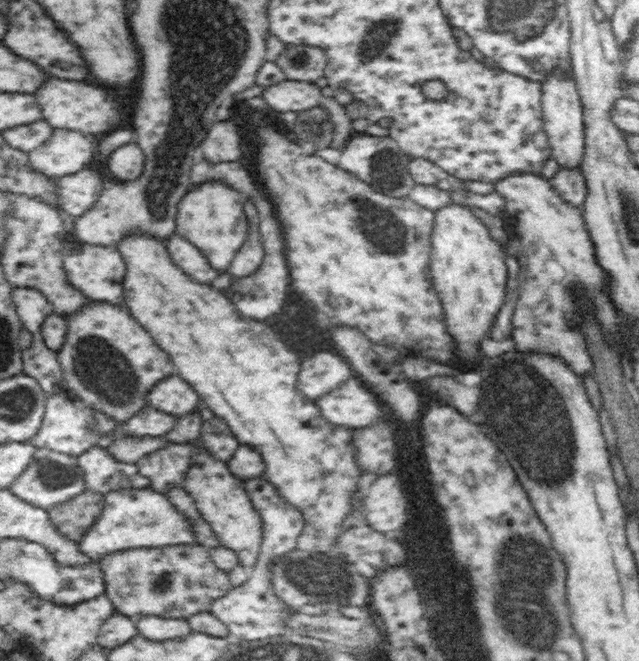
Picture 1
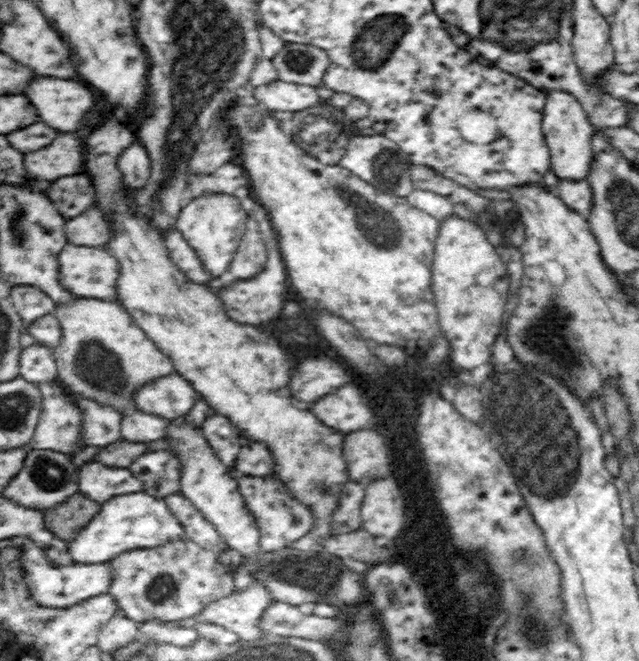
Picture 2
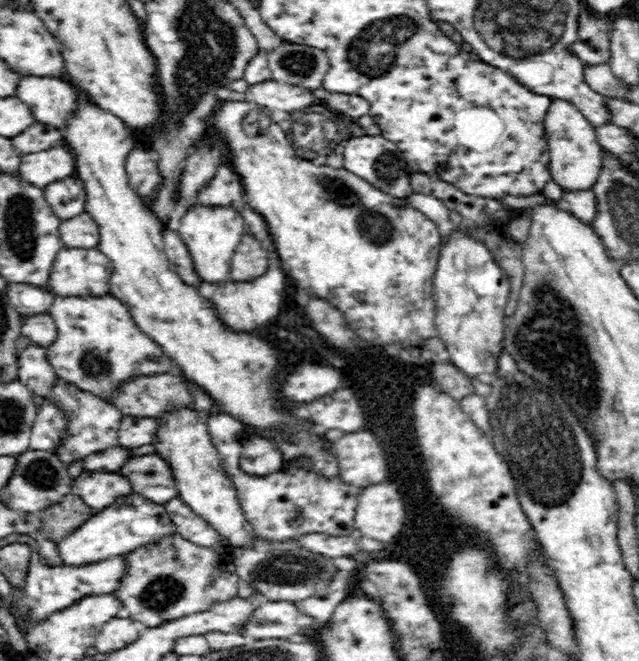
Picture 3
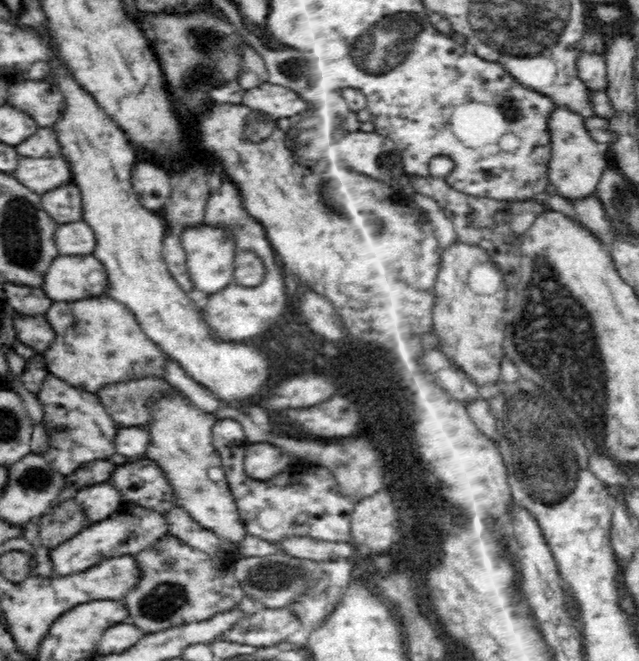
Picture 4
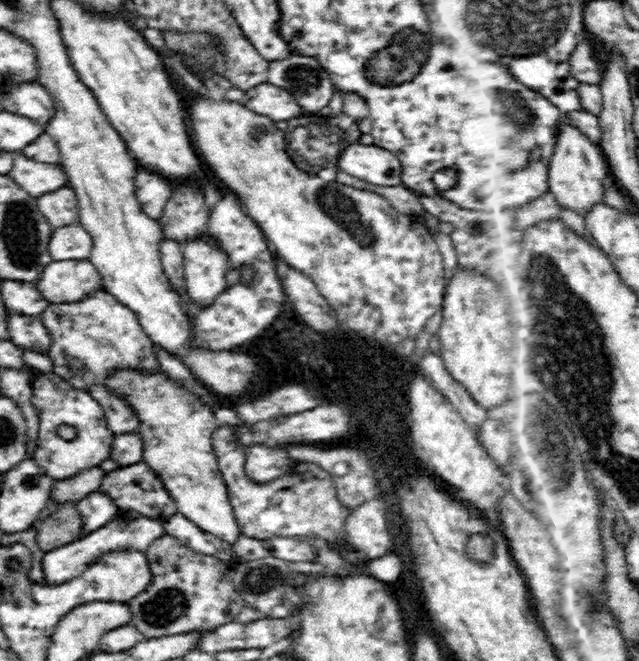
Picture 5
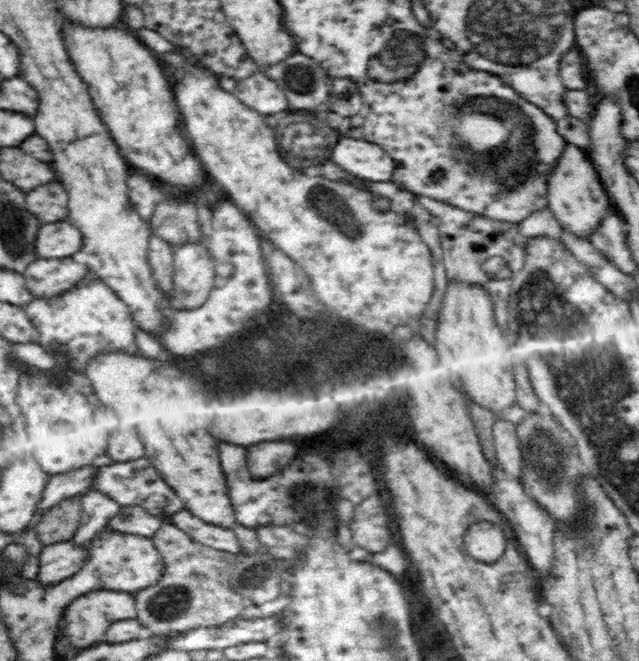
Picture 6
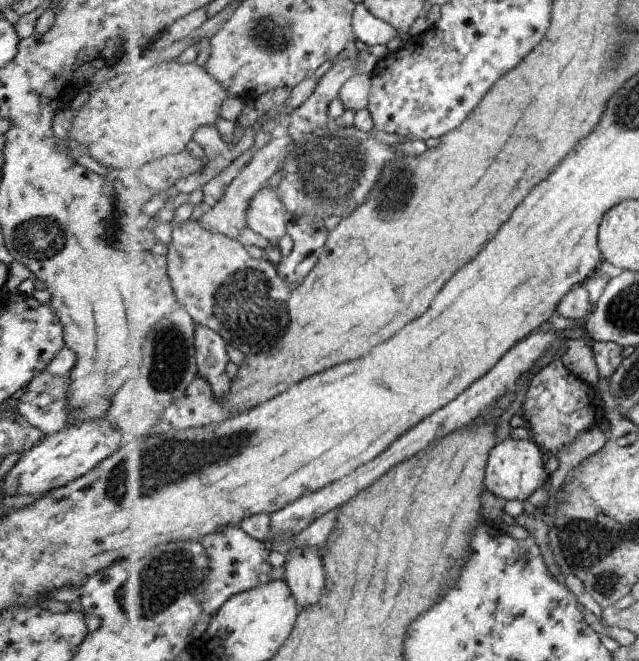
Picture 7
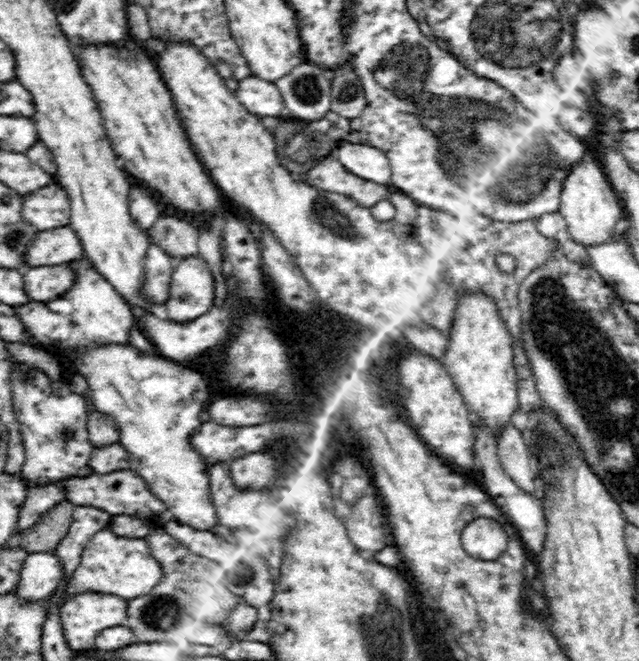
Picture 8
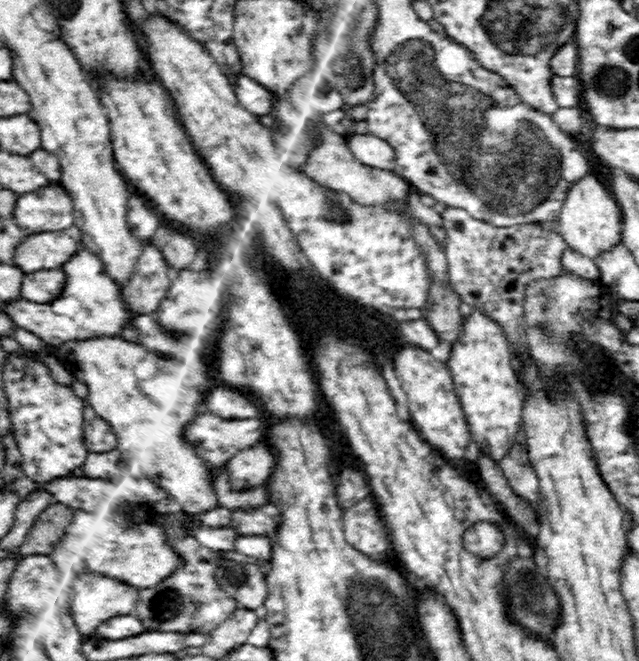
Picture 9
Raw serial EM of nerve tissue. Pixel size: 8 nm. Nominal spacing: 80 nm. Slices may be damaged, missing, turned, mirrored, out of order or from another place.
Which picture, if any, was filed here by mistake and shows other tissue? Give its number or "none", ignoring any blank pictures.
7

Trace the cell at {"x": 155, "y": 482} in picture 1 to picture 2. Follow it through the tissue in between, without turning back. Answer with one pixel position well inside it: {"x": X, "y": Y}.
{"x": 161, "y": 470}

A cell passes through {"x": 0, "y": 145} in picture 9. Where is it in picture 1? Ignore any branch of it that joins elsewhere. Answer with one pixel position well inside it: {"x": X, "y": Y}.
{"x": 3, "y": 111}

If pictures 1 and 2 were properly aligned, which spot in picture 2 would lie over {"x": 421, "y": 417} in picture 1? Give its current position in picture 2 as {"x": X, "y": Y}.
{"x": 421, "y": 417}

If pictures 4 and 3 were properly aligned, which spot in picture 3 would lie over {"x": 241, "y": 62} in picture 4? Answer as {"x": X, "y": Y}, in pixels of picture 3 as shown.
{"x": 240, "y": 57}

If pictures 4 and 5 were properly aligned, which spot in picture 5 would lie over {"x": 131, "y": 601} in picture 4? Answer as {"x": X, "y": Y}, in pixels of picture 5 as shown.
{"x": 132, "y": 603}

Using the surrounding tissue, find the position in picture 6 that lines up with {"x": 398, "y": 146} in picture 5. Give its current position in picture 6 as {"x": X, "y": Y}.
{"x": 390, "y": 140}

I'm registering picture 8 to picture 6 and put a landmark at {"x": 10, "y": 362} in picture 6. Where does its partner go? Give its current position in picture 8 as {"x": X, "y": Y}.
{"x": 12, "y": 366}

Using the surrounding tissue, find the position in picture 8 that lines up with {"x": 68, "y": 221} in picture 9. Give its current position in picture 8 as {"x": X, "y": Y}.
{"x": 67, "y": 221}

